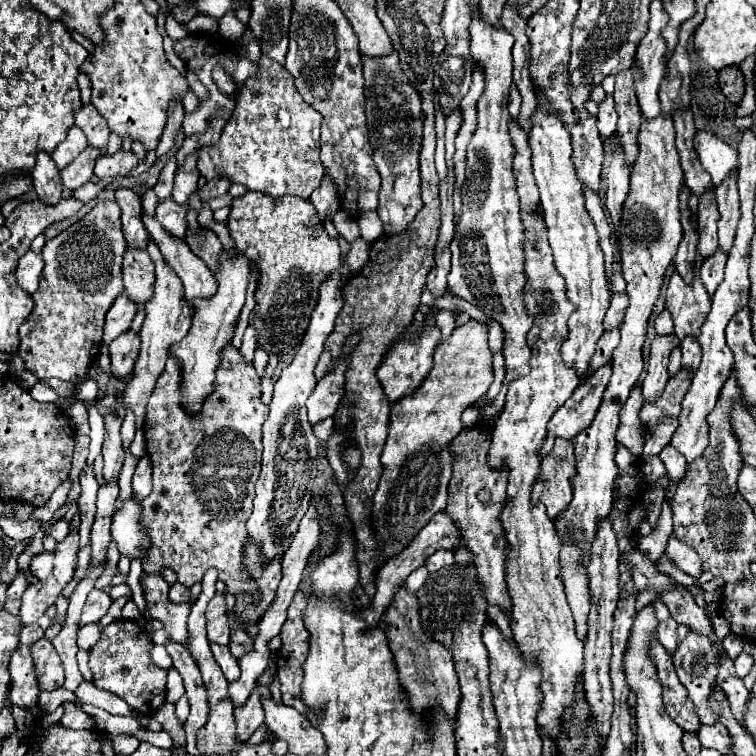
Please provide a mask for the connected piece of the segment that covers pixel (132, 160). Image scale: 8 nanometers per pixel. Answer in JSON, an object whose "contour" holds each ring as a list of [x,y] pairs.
{"contour":[[[118,151],[114,155],[102,155],[100,159],[96,159],[96,167],[94,167],[94,175],[100,181],[108,181],[108,179],[116,179],[116,177],[126,177],[132,169],[136,169],[138,159],[132,151]]]}

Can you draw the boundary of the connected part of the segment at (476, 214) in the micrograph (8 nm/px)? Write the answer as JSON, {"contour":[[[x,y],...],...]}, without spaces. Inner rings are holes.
{"contour":[[[472,5],[470,23],[470,53],[474,63],[484,67],[486,87],[478,99],[478,125],[468,145],[466,155],[466,181],[462,189],[462,219],[456,235],[450,243],[452,269],[448,273],[450,291],[482,309],[488,317],[498,321],[506,331],[504,359],[508,375],[506,379],[518,379],[530,371],[530,347],[526,345],[526,333],[532,327],[532,319],[526,313],[522,301],[524,289],[524,225],[520,221],[520,205],[516,195],[516,183],[512,175],[514,145],[508,135],[508,91],[512,85],[512,35],[508,31],[482,23],[478,17],[478,5]]]}

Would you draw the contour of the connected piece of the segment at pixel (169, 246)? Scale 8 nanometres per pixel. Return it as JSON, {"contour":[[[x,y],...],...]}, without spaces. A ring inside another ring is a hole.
{"contour":[[[142,213],[142,221],[152,241],[156,241],[156,245],[160,247],[164,261],[180,277],[190,309],[194,309],[196,299],[212,299],[212,295],[216,295],[216,279],[210,273],[210,269],[204,265],[204,261],[192,253],[186,241],[174,239],[168,231],[164,231],[154,217]]]}

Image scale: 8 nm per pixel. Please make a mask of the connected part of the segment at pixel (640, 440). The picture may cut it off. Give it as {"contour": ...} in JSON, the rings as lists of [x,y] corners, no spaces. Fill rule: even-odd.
{"contour":[[[636,385],[630,391],[626,405],[620,409],[620,427],[618,427],[618,435],[616,435],[616,441],[622,443],[624,447],[628,447],[632,453],[636,453],[636,457],[642,455],[642,445],[644,445],[644,429],[638,419],[638,411],[640,411],[642,403],[644,403],[642,387]]]}

